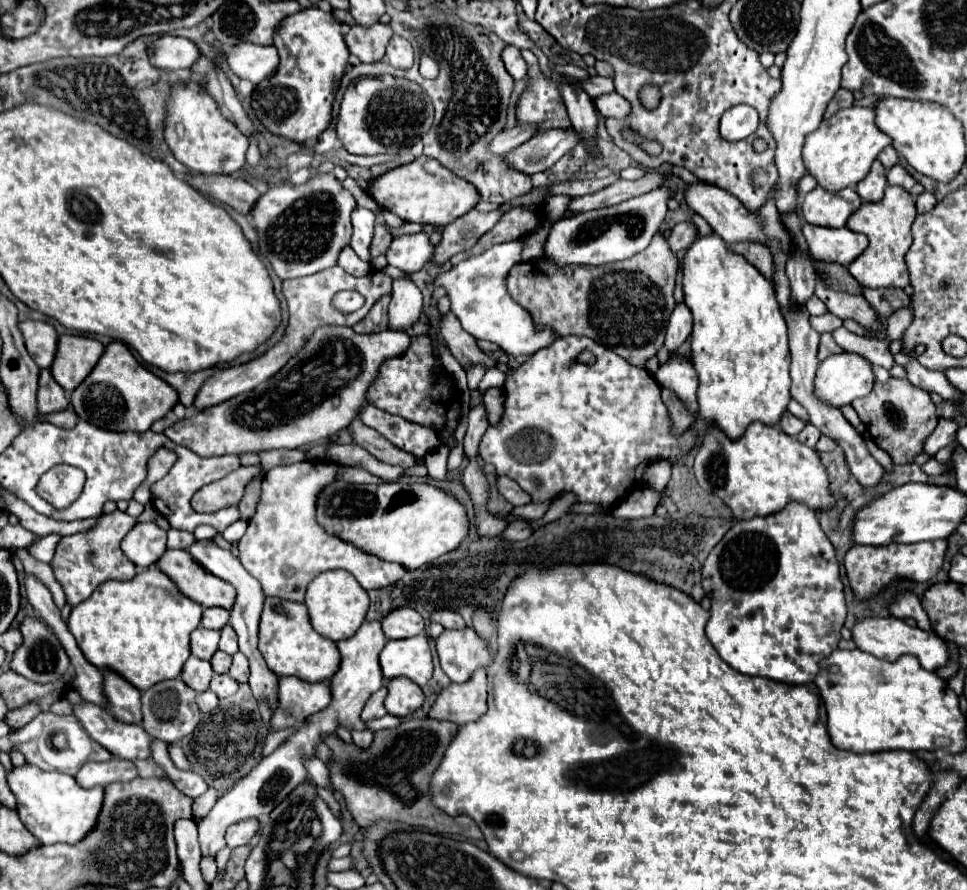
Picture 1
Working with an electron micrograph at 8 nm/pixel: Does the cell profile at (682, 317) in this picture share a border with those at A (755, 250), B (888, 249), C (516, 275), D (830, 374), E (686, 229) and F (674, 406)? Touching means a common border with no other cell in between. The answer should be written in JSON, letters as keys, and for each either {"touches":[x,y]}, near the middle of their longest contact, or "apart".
{"A":"apart","B":"apart","C":{"touches":[667,323]},"D":"apart","E":"apart","F":"apart"}

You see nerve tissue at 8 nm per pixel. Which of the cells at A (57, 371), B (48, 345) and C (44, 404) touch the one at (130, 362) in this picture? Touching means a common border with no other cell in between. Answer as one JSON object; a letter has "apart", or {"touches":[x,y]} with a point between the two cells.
{"A":{"touches":[89,372]},"B":"apart","C":{"touches":[69,401]}}

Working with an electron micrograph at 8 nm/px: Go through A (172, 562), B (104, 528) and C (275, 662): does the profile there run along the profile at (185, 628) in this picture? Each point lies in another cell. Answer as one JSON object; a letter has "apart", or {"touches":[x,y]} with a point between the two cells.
{"A":{"touches":[177,587]},"B":{"touches":[106,581]},"C":"apart"}

